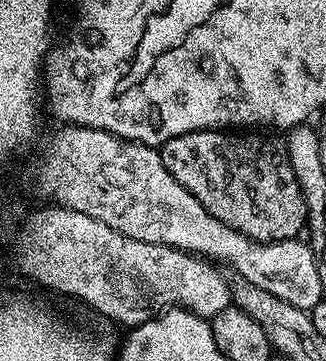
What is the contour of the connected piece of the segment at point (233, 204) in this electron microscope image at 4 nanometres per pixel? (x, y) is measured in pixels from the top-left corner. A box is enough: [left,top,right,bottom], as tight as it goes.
[159,129,307,241]

